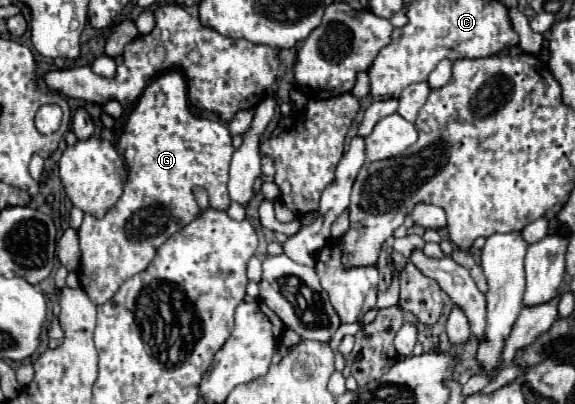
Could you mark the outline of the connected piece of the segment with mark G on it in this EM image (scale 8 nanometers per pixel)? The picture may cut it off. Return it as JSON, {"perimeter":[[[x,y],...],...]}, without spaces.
{"perimeter":[[[168,69],[166,73],[158,75],[142,93],[138,105],[128,117],[128,123],[118,139],[118,151],[126,159],[128,165],[128,181],[124,185],[124,193],[118,199],[118,203],[102,217],[84,215],[84,221],[78,229],[80,237],[80,271],[78,279],[86,295],[94,305],[102,305],[114,297],[114,293],[120,289],[120,285],[144,271],[148,263],[154,259],[156,249],[172,235],[176,233],[184,223],[190,223],[198,213],[200,207],[194,199],[192,189],[204,187],[210,199],[210,207],[214,209],[228,209],[230,197],[228,197],[228,167],[234,153],[232,147],[232,135],[228,131],[228,125],[220,119],[200,119],[194,117],[188,111],[188,97],[186,97],[186,81],[178,69]]]}

